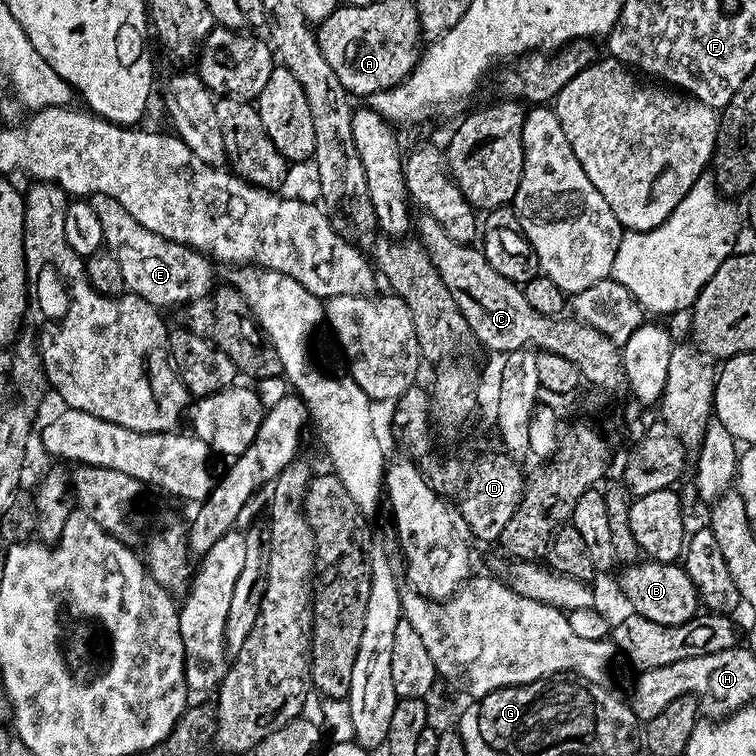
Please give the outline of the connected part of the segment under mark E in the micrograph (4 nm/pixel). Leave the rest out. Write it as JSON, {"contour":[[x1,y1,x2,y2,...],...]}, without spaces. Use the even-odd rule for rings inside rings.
{"contour":[[106,194,93,195,90,203,94,206,94,214,98,214,98,219,102,222,104,247,114,254,114,258,118,258,124,287,131,295,141,296,157,308,167,310,175,304,187,306,213,291,212,265,214,264,203,252,151,233,128,214,120,202,107,197]]}

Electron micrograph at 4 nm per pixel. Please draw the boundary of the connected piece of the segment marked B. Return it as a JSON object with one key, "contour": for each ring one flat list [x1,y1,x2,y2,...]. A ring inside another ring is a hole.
{"contour":[[641,559,632,562,620,576,620,592,628,599,633,613,662,626,678,626,692,620,701,611,700,596,696,593,690,574,679,563,659,564,657,560]]}

